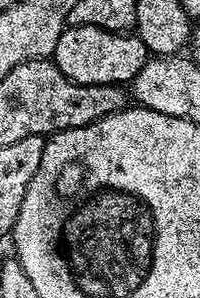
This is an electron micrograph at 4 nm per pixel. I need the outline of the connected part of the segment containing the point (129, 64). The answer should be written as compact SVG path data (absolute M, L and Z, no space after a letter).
M91 25L66 26L51 56L53 64L63 73L63 77L83 85L132 84L133 78L150 57L136 33L108 31Z

